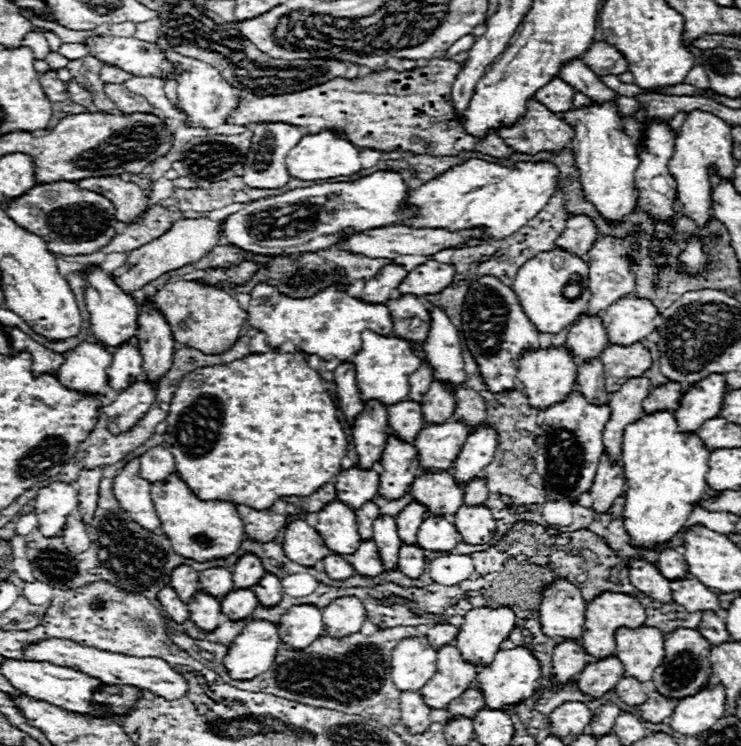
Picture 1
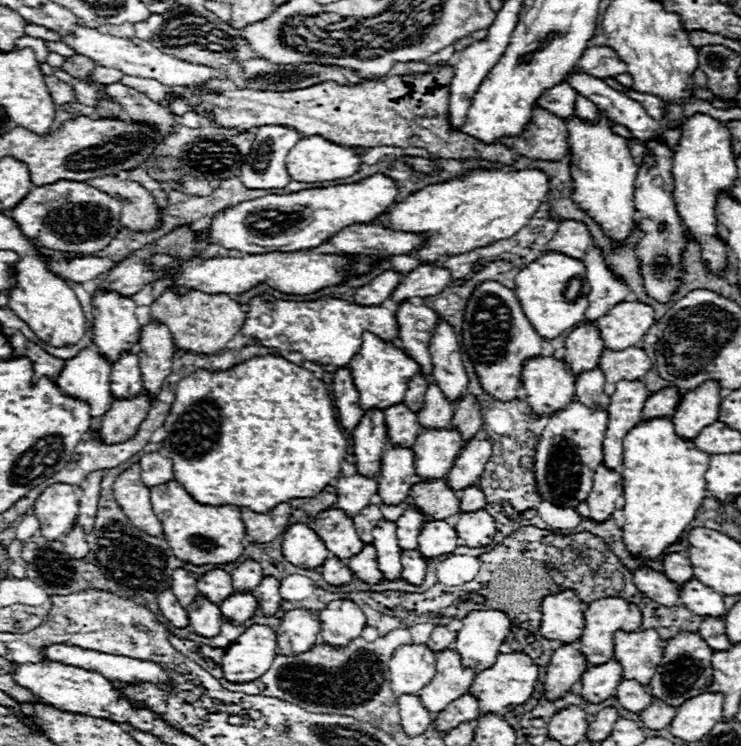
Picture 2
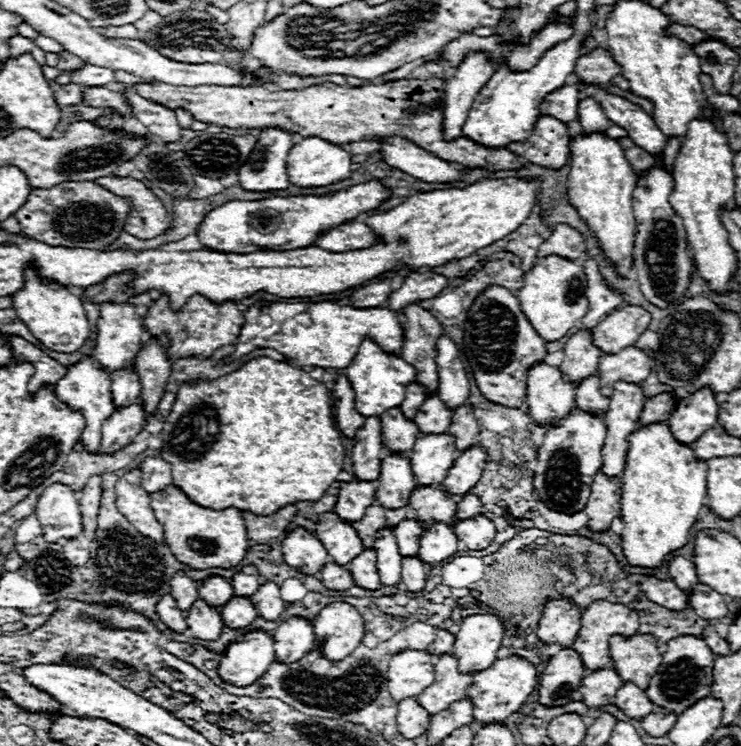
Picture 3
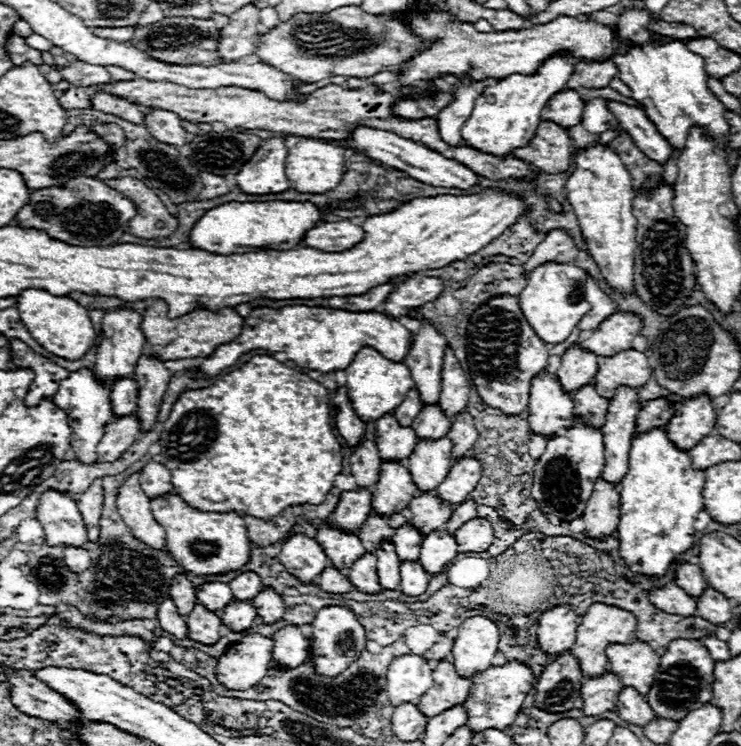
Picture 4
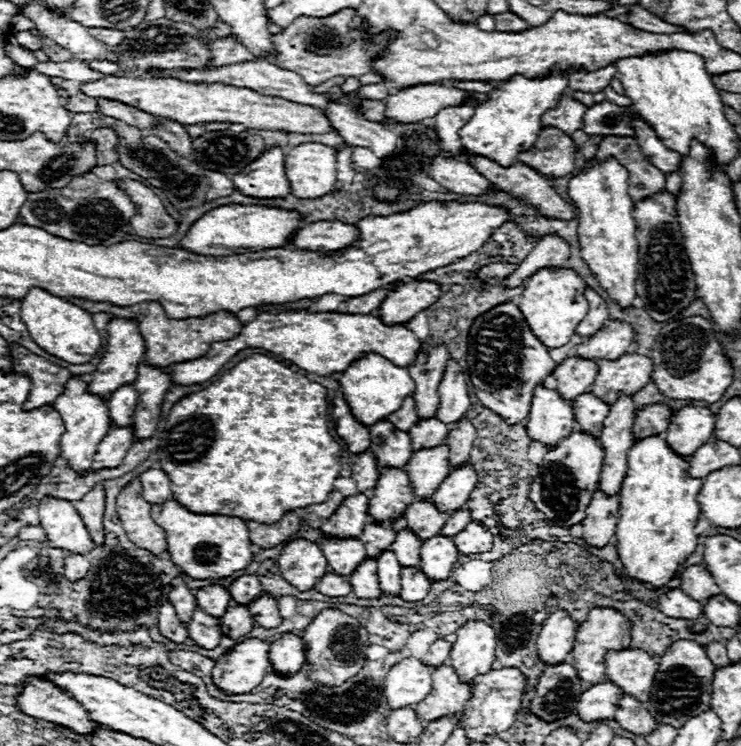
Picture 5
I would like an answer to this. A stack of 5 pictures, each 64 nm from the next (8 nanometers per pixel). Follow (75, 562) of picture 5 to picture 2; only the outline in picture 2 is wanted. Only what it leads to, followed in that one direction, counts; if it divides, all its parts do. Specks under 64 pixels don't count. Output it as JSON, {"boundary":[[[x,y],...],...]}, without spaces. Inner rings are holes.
{"boundary":[[[74,528],[74,532],[70,532],[64,540],[64,550],[70,558],[74,560],[82,560],[82,556],[86,556],[88,552],[88,544],[84,540],[84,532],[82,528]]]}

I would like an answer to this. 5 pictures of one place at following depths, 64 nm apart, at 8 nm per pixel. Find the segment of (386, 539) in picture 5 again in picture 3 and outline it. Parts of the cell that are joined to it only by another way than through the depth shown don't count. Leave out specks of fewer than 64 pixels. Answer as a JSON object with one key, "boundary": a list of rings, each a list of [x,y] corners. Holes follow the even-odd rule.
{"boundary":[[[370,506],[368,516],[364,516],[364,520],[354,524],[354,530],[358,532],[358,536],[360,536],[360,540],[364,542],[366,548],[374,548],[376,534],[382,528],[388,528],[388,524],[386,524],[386,518],[384,518],[384,508],[378,508],[378,506]]]}

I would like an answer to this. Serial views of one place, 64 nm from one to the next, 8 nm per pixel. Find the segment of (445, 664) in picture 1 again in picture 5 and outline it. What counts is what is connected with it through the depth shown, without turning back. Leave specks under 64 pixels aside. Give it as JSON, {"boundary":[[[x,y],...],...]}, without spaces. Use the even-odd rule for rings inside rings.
{"boundary":[[[438,666],[432,672],[432,692],[414,706],[420,720],[432,722],[444,716],[462,716],[466,700],[470,698],[470,684],[460,682],[458,674],[448,666]]]}

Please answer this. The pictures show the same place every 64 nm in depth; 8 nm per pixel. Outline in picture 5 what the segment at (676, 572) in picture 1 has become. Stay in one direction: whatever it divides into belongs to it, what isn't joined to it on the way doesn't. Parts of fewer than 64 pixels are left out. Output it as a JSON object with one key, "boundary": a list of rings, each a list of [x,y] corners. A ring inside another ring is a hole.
{"boundary":[[[688,566],[688,568],[680,574],[680,580],[682,580],[682,586],[680,586],[680,588],[682,588],[688,596],[694,596],[694,600],[708,602],[710,598],[722,594],[722,590],[720,590],[718,584],[714,582],[712,574],[710,574],[704,566]]]}

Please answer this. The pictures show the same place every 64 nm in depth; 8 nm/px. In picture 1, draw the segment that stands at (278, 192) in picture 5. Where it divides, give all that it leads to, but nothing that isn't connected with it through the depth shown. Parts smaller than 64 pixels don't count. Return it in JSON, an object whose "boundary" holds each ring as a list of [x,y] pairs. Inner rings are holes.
{"boundary":[[[256,124],[252,128],[254,136],[252,136],[252,146],[250,152],[246,156],[246,164],[244,164],[244,184],[250,184],[250,188],[282,188],[288,184],[290,174],[286,168],[286,156],[290,152],[290,148],[294,148],[294,144],[298,144],[298,140],[302,136],[306,136],[306,130],[292,126],[292,124]]]}

